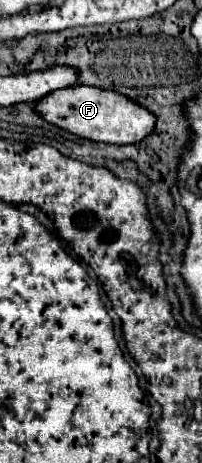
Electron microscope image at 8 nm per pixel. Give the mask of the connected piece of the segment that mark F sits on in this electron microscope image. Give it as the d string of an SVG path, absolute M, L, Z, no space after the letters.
M64 87L58 91L48 93L48 97L42 97L34 105L36 113L60 127L66 129L68 133L90 139L94 143L110 143L110 145L128 145L128 143L138 143L152 131L152 113L144 111L138 103L130 101L128 97L116 93L116 91L102 91L102 89L92 89L92 87Z

